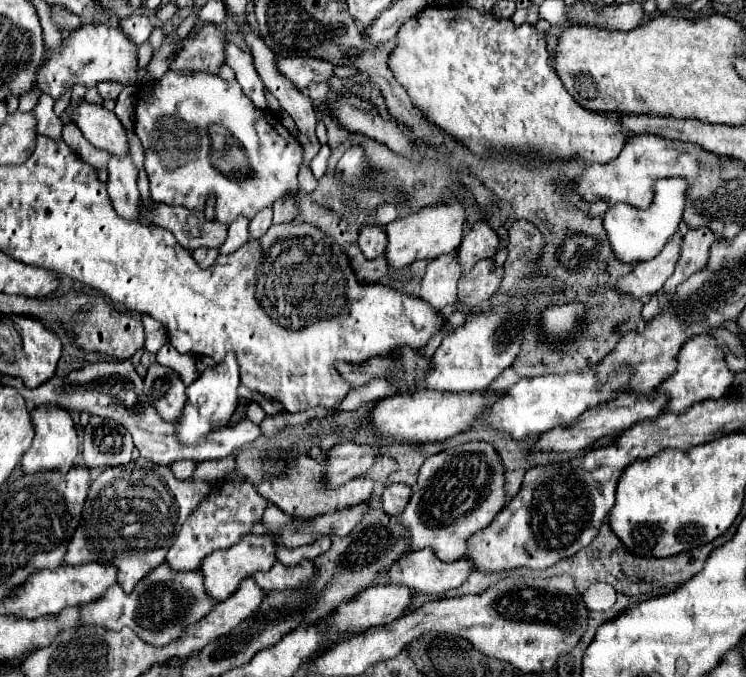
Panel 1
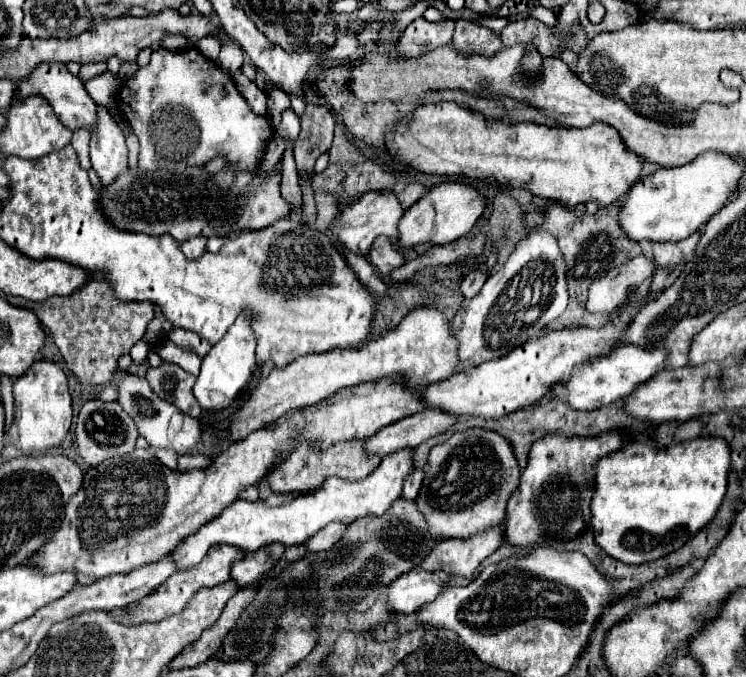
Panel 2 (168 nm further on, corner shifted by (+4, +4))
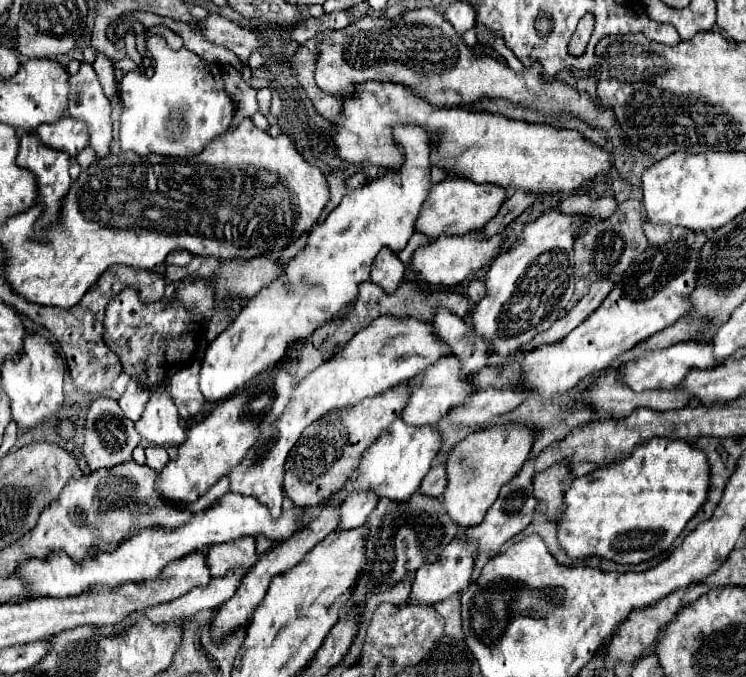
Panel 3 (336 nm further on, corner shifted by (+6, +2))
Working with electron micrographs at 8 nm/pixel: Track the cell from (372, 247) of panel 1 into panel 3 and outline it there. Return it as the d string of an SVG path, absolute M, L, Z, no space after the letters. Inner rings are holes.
M383 249L375 257L375 263L371 269L371 281L381 285L387 293L393 293L403 279L403 271L405 271L405 265L399 261L399 257L393 251Z

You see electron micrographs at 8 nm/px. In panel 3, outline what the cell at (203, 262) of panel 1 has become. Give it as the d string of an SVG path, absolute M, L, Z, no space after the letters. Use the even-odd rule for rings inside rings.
M171 251L171 255L167 255L167 263L169 265L181 265L181 267L185 267L191 259L193 259L193 255L189 251Z

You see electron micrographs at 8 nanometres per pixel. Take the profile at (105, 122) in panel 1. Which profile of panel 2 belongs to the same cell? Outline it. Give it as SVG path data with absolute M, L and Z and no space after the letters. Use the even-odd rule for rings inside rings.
M47 63L47 65L37 65L27 79L23 79L17 87L17 93L15 97L19 99L27 99L31 95L41 95L55 111L57 119L69 127L71 131L77 131L81 127L87 127L91 129L93 127L93 121L97 121L97 103L89 97L89 93L85 91L85 85L81 83L79 77L71 75L67 71L65 65L61 63Z

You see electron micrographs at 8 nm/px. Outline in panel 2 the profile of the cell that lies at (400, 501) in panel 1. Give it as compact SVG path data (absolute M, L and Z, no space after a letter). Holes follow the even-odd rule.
M415 469L415 471L405 479L405 485L403 485L403 499L415 499L415 497L419 495L423 477L425 477L425 473L423 473L421 469Z

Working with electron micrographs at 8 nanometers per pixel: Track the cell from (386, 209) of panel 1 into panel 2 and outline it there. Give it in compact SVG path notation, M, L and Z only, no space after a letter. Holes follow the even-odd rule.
M409 183L407 189L405 189L401 195L397 195L397 197L399 197L401 205L403 205L405 209L409 209L425 191L427 191L425 185L421 185L421 183Z

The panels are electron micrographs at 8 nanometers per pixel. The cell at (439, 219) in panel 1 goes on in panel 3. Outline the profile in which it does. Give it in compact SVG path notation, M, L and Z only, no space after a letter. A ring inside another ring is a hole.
M447 177L441 183L433 185L427 197L427 203L423 203L419 219L415 221L415 231L429 239L479 231L499 211L499 207L503 205L503 199L505 199L505 191L501 187L481 185L465 177Z

